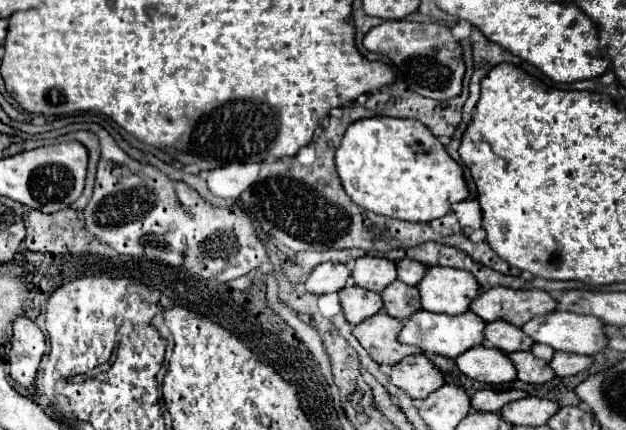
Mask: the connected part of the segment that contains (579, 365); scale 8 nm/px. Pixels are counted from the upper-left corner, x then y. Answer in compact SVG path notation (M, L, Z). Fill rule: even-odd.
M556 351L548 365L556 373L556 377L568 377L568 375L576 375L576 373L584 371L586 367L590 367L590 363L592 363L592 357L588 357L588 355Z

